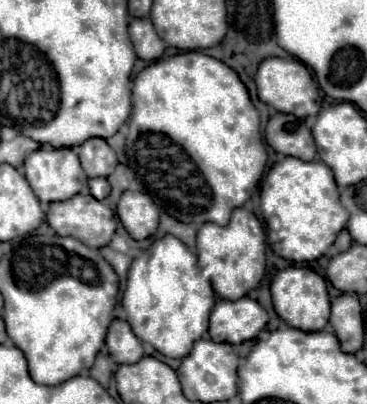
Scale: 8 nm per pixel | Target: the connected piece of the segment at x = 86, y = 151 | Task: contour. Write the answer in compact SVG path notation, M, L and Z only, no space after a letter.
M87 139L79 145L79 161L87 177L109 177L117 167L117 155L105 139Z

